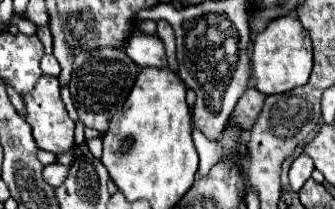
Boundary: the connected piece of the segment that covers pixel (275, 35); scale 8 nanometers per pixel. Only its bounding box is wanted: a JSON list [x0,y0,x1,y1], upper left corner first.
[251,16,313,96]

